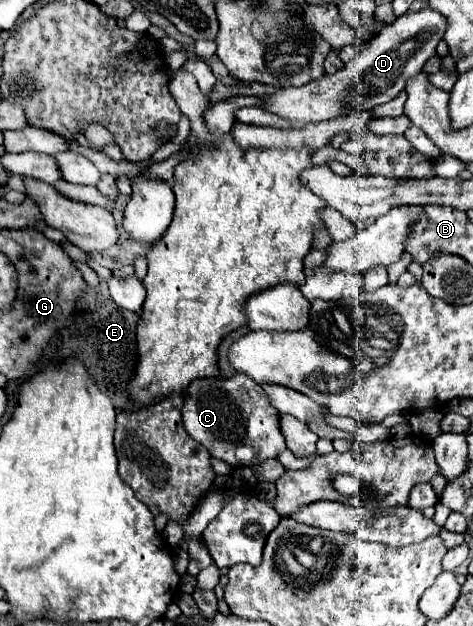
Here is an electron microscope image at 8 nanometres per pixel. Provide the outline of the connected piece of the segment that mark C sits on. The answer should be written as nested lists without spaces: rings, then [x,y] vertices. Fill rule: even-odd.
[[[237,373],[233,377],[195,379],[187,387],[181,413],[187,433],[215,459],[233,467],[251,467],[287,449],[279,427],[279,411],[271,407],[263,387],[249,375]]]

